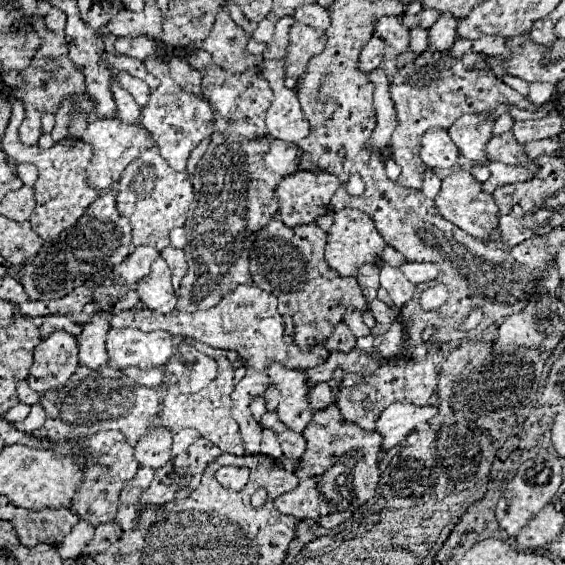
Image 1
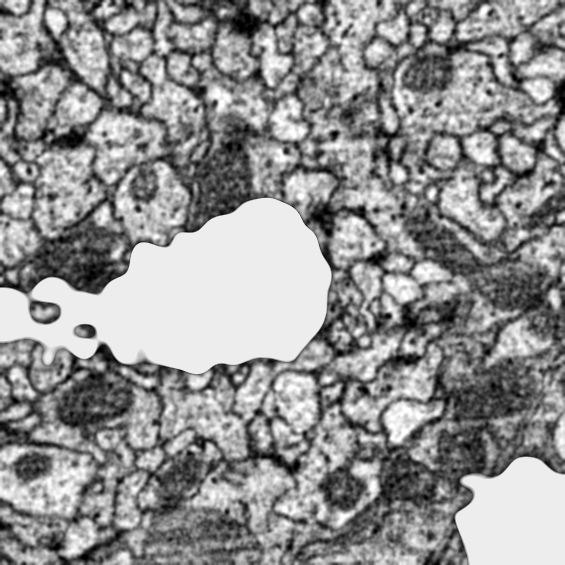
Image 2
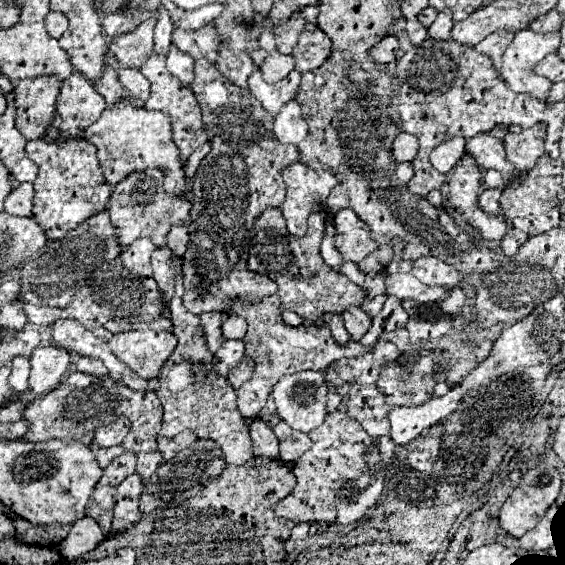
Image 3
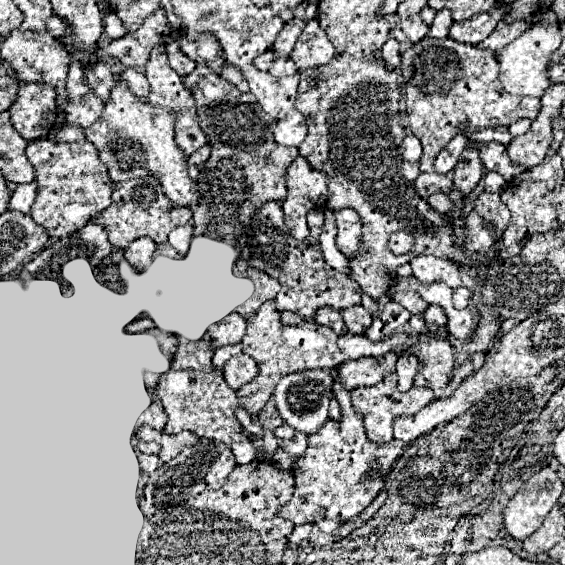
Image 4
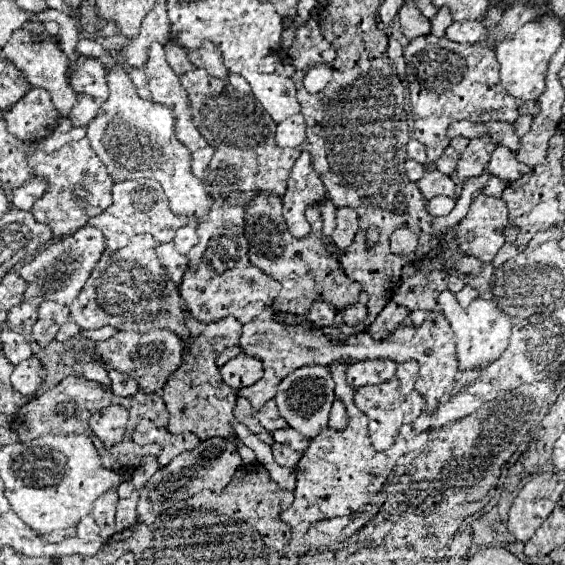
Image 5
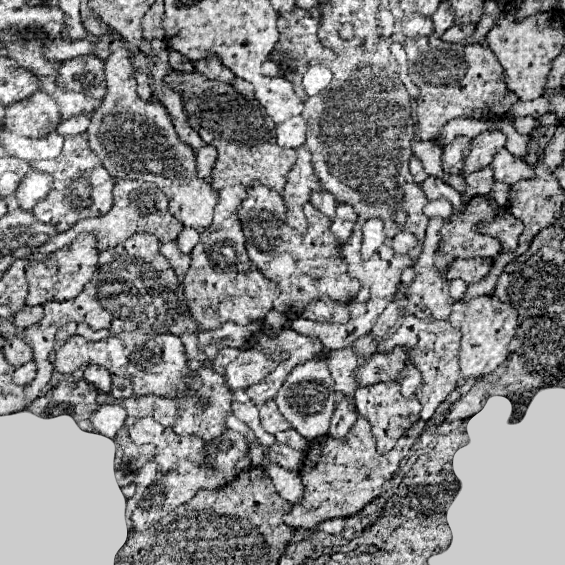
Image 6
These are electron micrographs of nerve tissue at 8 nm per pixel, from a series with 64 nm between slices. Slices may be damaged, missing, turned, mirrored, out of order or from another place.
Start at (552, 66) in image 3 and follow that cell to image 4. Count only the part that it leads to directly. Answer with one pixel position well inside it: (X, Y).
(560, 74)

